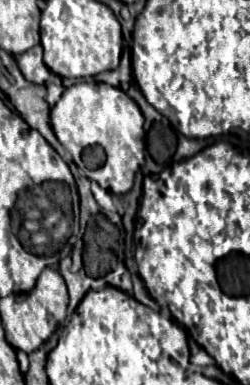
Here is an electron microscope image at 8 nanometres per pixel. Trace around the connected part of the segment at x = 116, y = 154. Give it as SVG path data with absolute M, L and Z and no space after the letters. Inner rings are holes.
M101 82L67 88L51 108L51 128L79 164L79 172L115 194L129 192L136 172L145 164L144 122L139 106L123 90Z

